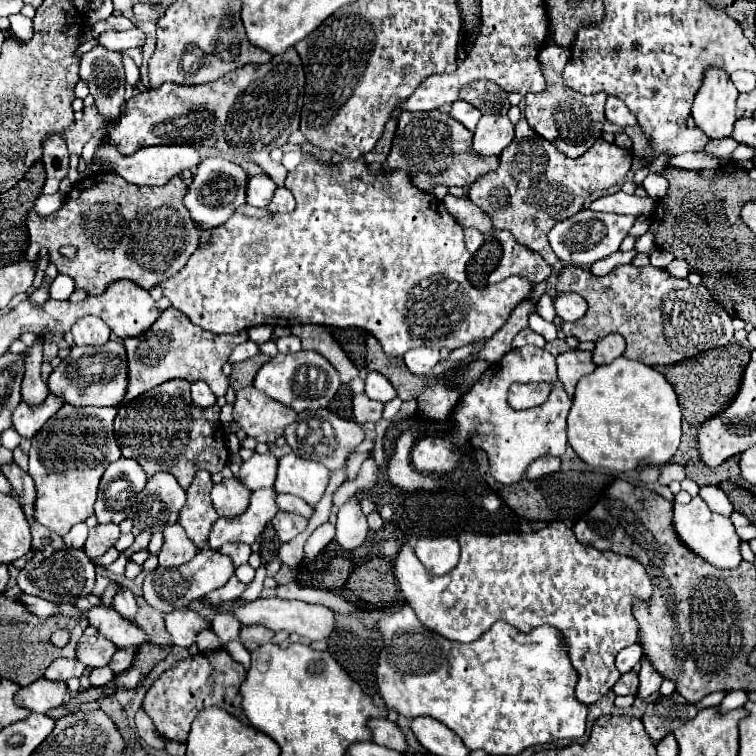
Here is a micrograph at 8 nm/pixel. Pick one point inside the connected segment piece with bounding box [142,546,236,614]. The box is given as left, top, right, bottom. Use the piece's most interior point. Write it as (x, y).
(166, 589)

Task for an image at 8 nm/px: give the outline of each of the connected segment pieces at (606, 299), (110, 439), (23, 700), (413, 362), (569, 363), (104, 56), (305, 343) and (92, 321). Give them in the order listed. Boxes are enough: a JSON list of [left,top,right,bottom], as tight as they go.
[[556,264,734,366],[28,404,122,536],[14,678,68,714],[404,346,440,376],[556,350,596,396],[80,46,124,124],[290,324,358,382],[70,316,110,346]]

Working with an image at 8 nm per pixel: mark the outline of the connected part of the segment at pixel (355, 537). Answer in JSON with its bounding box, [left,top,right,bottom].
[336,498,368,550]

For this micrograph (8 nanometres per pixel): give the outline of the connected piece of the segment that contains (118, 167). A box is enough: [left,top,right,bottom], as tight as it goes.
[98,136,200,186]

